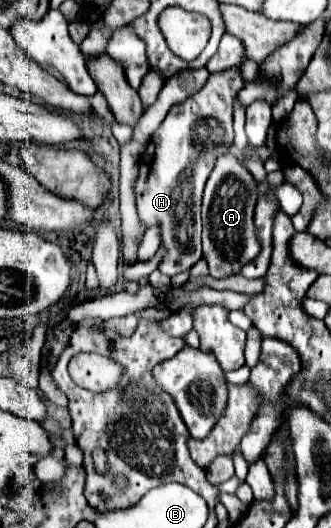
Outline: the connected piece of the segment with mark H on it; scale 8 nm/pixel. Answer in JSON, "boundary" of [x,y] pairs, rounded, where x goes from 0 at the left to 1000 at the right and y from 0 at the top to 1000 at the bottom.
{"boundary":[[[725,127],[640,138],[598,176],[568,184],[556,195],[520,199],[502,225],[459,252],[447,278],[423,301],[423,331],[405,350],[411,400],[423,407],[423,419],[435,422],[435,434],[453,434],[465,426],[483,430],[483,468],[495,468],[495,483],[477,498],[477,513],[508,525],[580,509],[580,502],[610,491],[610,362],[628,331],[640,328],[640,313],[695,282],[707,267],[701,191],[731,165],[737,150],[725,142]]]}

